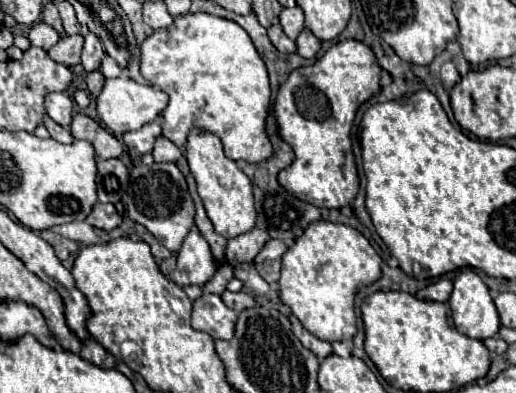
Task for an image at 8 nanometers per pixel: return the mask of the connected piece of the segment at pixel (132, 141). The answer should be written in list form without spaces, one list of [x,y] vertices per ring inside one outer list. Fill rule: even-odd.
[[[151,121],[143,125],[139,131],[131,131],[123,135],[123,141],[131,153],[131,157],[139,157],[143,153],[151,153],[155,139],[161,135],[161,125],[157,121]]]

